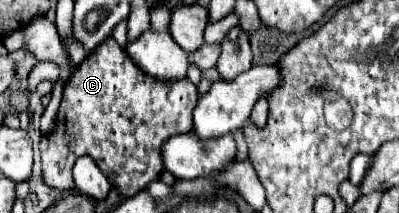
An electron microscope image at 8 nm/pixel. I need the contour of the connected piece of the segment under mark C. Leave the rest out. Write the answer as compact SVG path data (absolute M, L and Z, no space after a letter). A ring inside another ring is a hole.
M107 37L85 61L73 71L71 79L65 85L59 121L55 133L49 139L41 139L41 161L43 161L43 179L47 185L57 189L73 189L71 167L77 157L91 155L95 163L103 169L105 175L117 173L115 185L127 185L127 197L133 197L147 183L159 179L163 171L161 145L175 133L191 131L191 111L197 103L197 87L189 79L163 81L143 73L127 55L113 37Z

